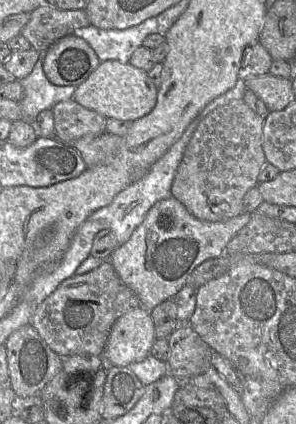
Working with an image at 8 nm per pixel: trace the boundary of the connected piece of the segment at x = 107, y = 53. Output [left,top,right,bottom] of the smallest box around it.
[72,17,157,64]

